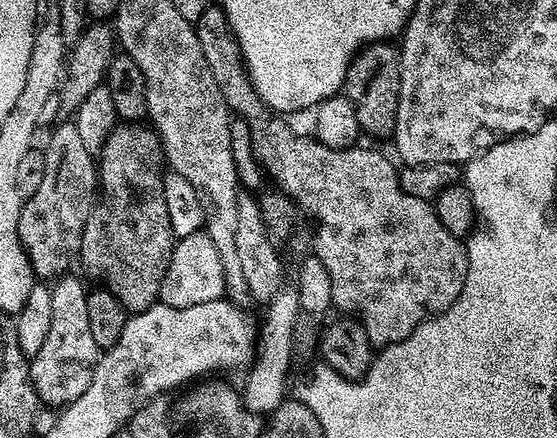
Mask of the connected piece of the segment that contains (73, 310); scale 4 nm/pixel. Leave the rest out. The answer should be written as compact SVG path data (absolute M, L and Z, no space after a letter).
M67 273L54 285L50 291L50 324L38 352L30 359L30 376L39 400L43 404L51 403L54 409L61 409L88 389L88 381L92 381L94 367L100 358L100 348L92 338L88 322L87 284L82 284L74 273Z

